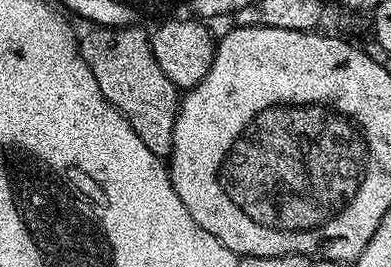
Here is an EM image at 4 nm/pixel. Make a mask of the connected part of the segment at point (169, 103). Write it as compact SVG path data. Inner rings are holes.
M133 24L89 29L92 31L79 39L80 55L86 60L90 72L94 72L94 80L98 80L102 96L106 96L108 103L127 120L130 128L138 132L142 144L146 144L146 148L150 148L150 152L158 157L167 159L172 152L174 124L180 110L181 95L170 76L158 68L149 31L139 30L138 27Z

